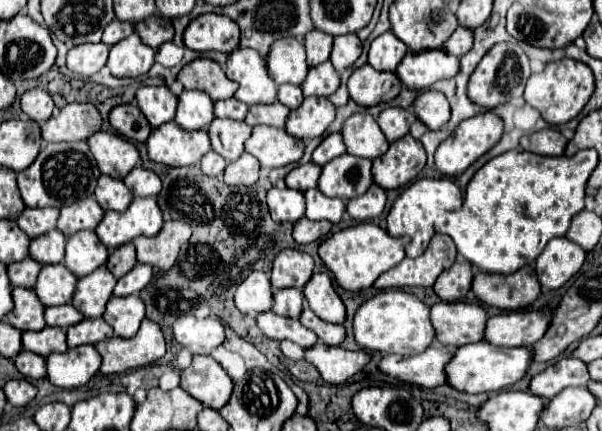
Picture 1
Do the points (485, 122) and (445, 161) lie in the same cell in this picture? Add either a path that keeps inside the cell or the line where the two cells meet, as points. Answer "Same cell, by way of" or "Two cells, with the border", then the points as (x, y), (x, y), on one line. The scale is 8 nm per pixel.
Same cell, by way of (461, 138)

